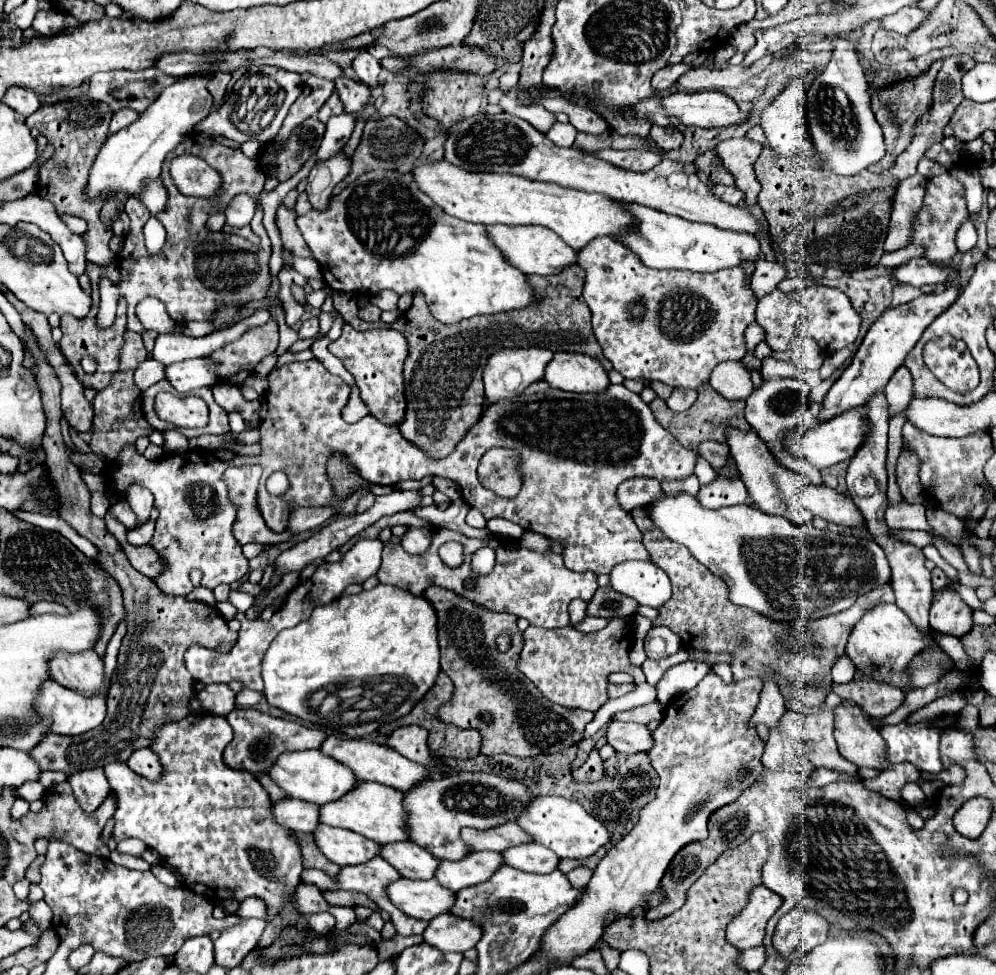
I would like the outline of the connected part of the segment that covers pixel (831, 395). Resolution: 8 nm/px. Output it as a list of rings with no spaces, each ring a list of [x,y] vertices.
[[[948,287],[942,293],[920,295],[918,299],[914,299],[910,303],[904,303],[904,305],[884,311],[884,315],[880,315],[880,319],[876,319],[876,323],[868,329],[852,363],[846,367],[842,377],[832,385],[832,389],[826,393],[826,397],[822,401],[822,409],[816,419],[828,421],[844,411],[864,407],[874,393],[878,393],[886,387],[888,379],[904,363],[904,357],[908,355],[908,351],[916,345],[916,341],[924,333],[924,327],[928,327],[928,323],[932,323],[932,319],[936,319],[936,315],[940,315],[940,311],[944,311],[944,307],[950,307],[950,303],[956,297],[958,297],[958,287]]]

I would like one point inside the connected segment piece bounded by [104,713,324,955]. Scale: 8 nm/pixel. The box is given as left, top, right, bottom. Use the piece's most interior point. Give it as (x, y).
(214, 824)

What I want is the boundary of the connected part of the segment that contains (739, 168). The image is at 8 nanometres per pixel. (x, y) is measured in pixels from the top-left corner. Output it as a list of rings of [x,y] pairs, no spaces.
[[[742,137],[720,141],[714,151],[720,155],[724,167],[734,175],[736,187],[746,193],[746,203],[754,205],[760,191],[760,183],[754,177],[754,161],[758,159],[762,145]]]

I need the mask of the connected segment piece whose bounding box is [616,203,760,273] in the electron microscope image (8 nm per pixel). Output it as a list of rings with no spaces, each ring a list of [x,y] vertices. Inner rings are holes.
[[[624,205],[638,221],[638,229],[634,229],[634,233],[626,233],[616,237],[618,241],[622,241],[626,247],[630,247],[648,267],[654,269],[688,269],[694,273],[714,273],[720,269],[730,269],[730,267],[738,267],[742,263],[756,263],[760,259],[760,243],[758,239],[752,239],[750,235],[736,235],[732,231],[716,231],[716,227],[706,227],[700,223],[688,223],[686,219],[676,219],[676,215],[664,215],[658,211],[652,211],[648,207],[636,207],[634,205]]]

